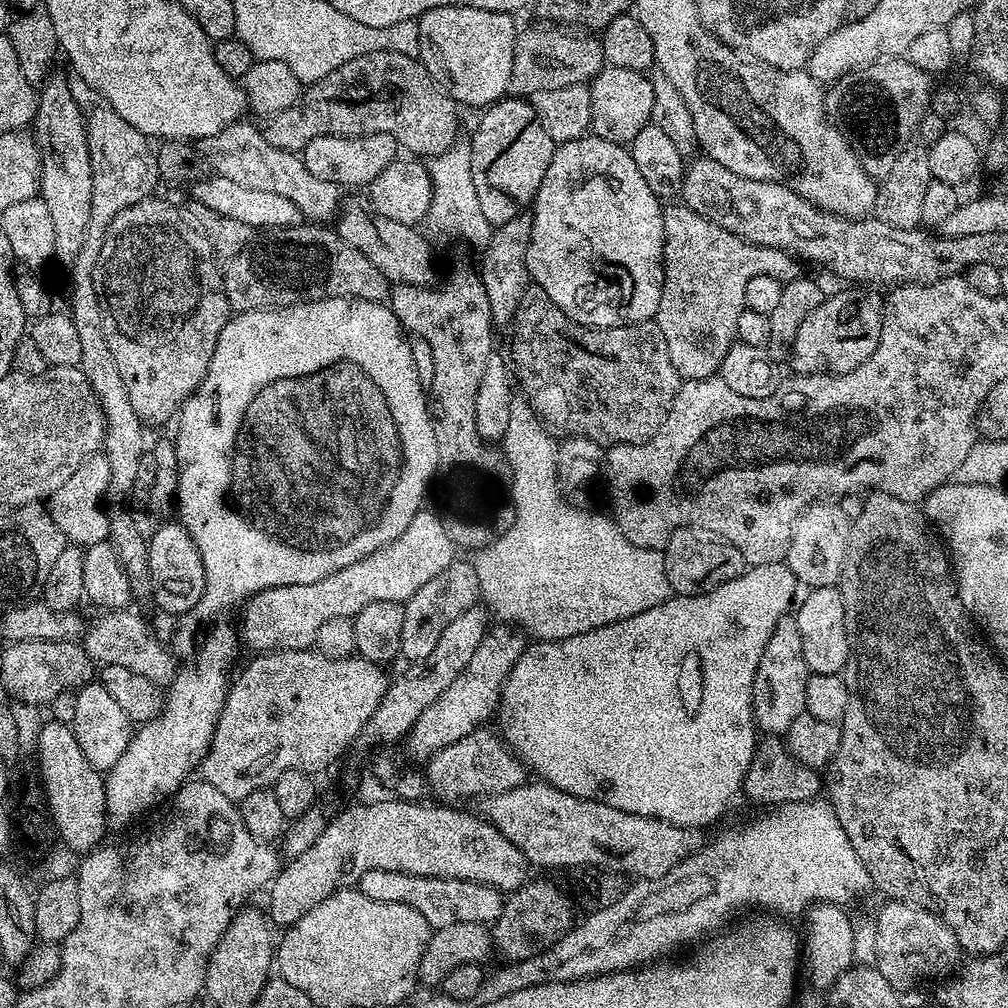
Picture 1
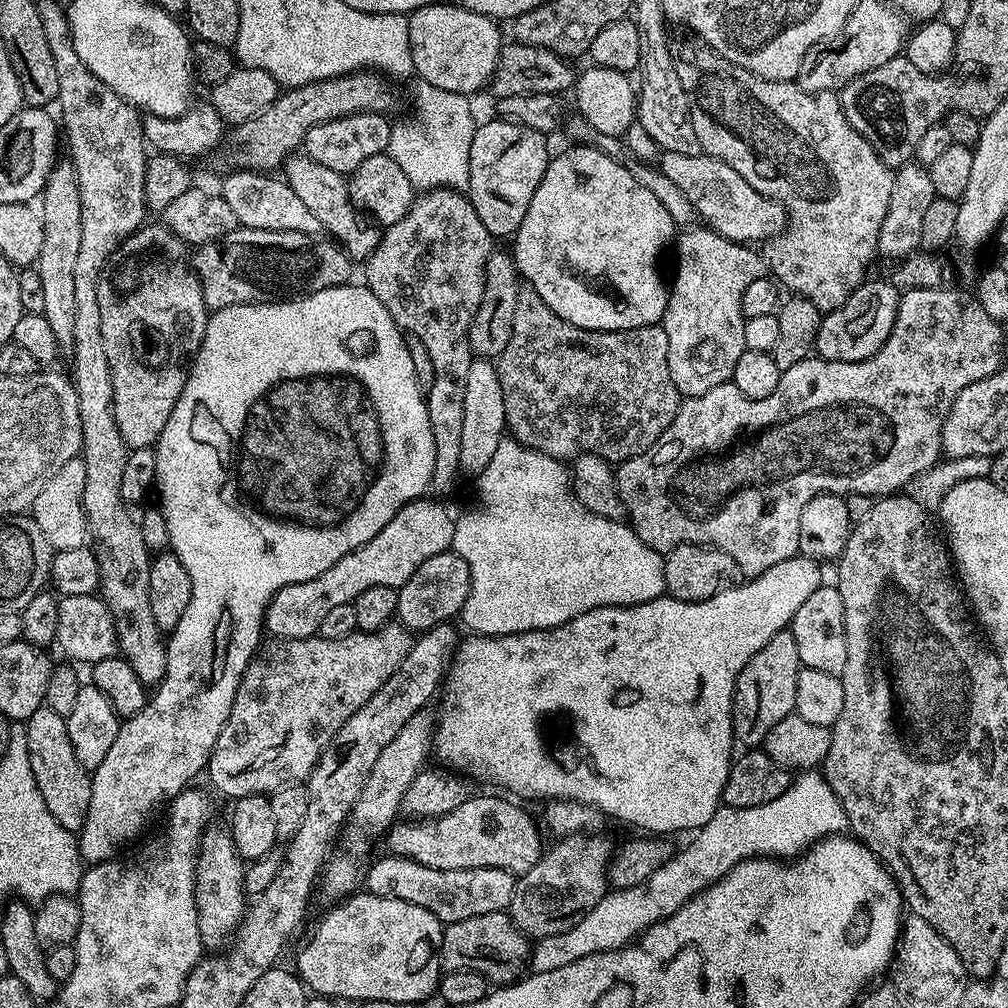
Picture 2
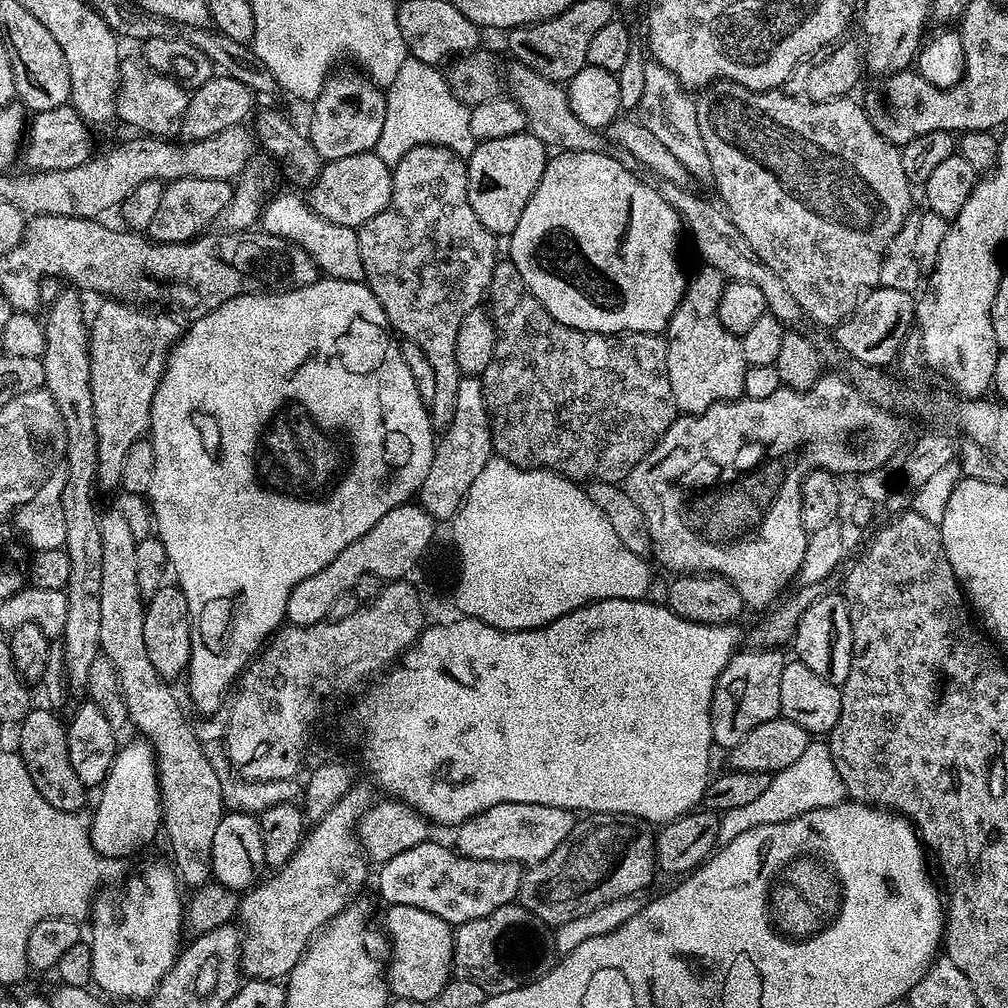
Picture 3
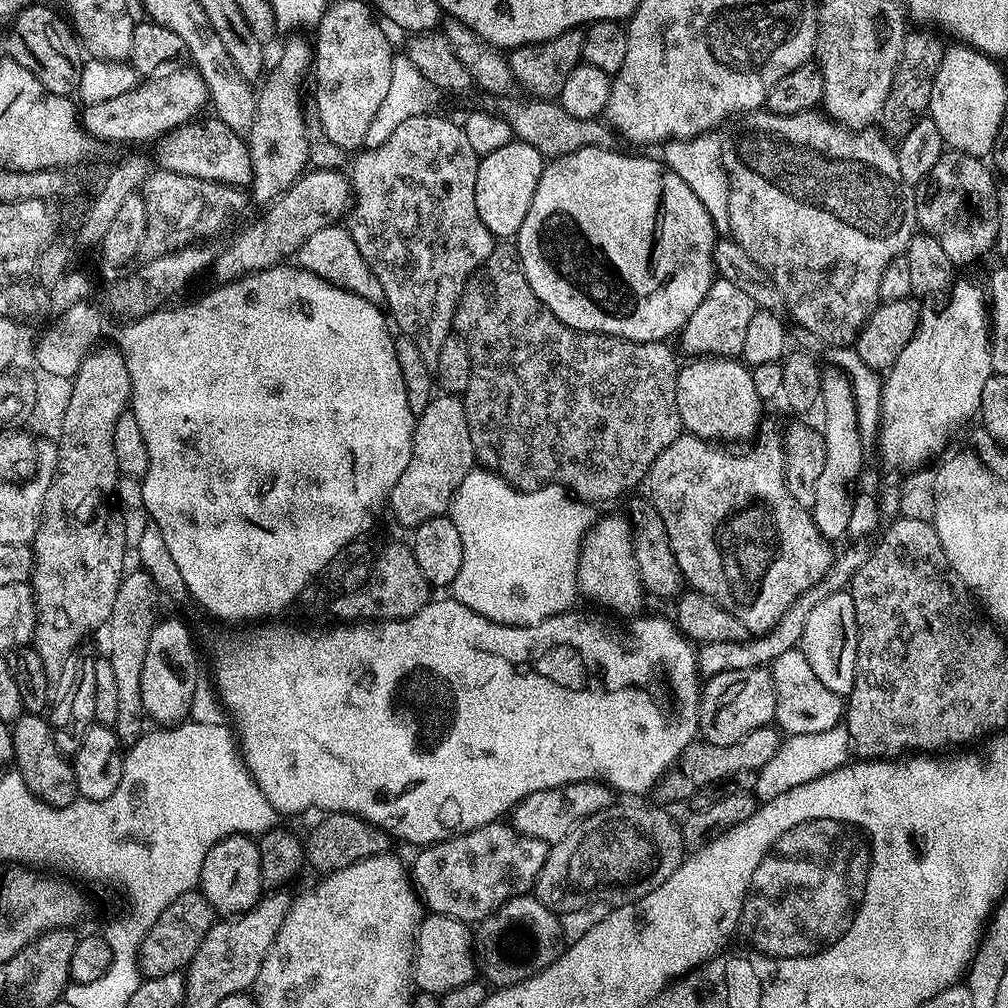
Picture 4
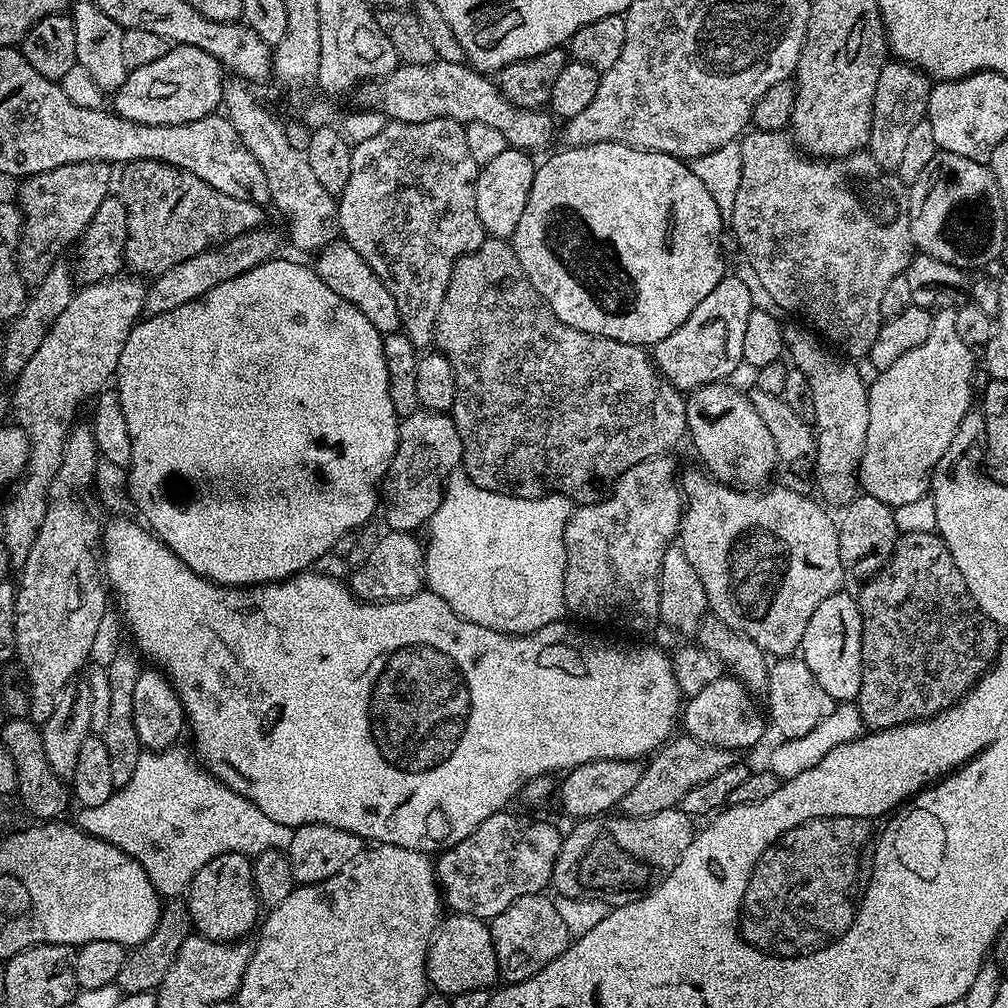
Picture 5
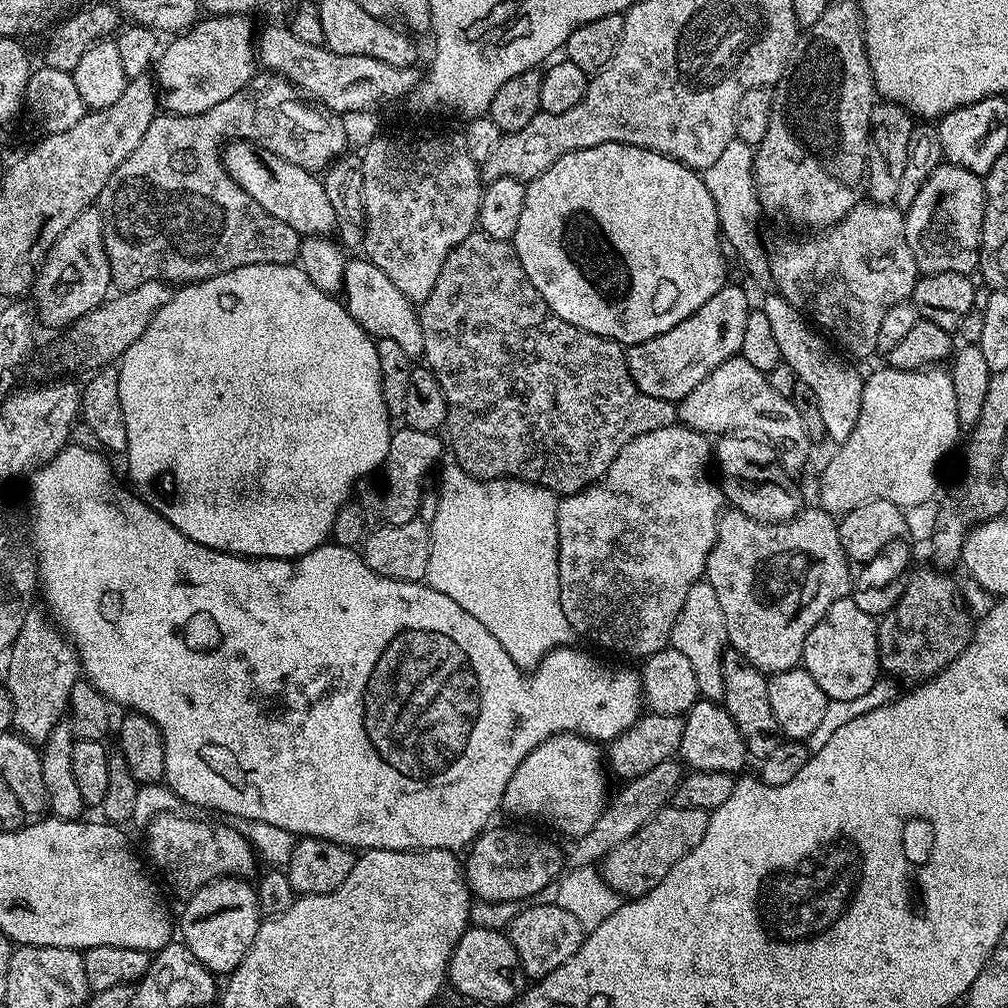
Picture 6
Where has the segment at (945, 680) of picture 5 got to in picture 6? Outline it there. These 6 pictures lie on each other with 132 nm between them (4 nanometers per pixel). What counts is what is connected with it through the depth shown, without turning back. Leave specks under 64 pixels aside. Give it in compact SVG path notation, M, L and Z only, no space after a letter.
M920 568L907 577L903 594L889 612L879 617L876 629L881 669L893 681L905 680L908 686L915 686L938 675L950 662L954 662L954 658L958 658L958 654L962 654L962 650L966 650L966 646L972 641L974 620L961 599L961 589L958 584L956 588L947 571L932 568Z

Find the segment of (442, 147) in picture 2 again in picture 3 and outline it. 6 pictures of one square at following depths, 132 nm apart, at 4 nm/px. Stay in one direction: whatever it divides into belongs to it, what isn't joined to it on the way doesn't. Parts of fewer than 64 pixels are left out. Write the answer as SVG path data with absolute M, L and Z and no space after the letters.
M408 57L387 88L385 100L386 119L374 146L382 162L394 166L404 153L424 144L442 145L461 158L471 156L476 148L478 141L470 129L471 109L453 94L447 77L435 65Z

